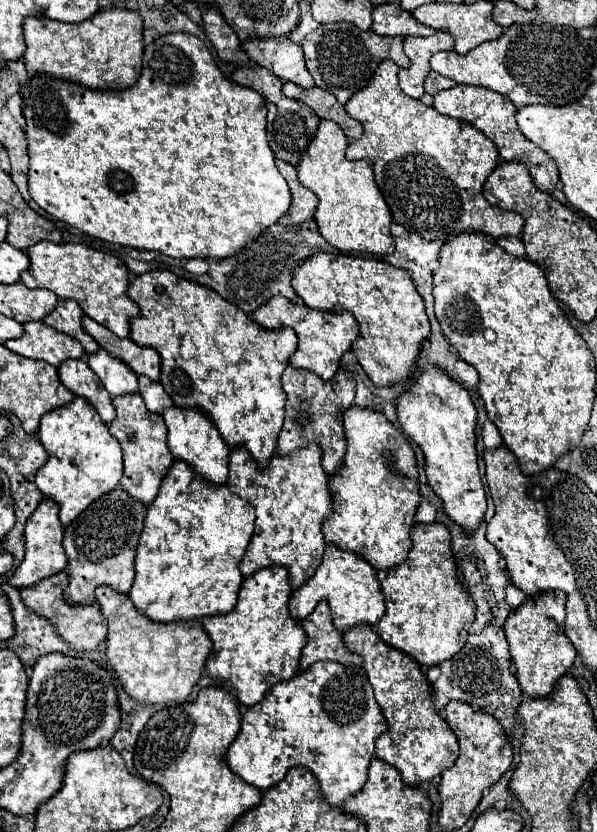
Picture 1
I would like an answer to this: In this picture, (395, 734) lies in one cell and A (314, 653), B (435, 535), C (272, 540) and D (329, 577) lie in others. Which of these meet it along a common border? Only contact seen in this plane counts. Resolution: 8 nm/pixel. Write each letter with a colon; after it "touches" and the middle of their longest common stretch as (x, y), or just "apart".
A: touches (352, 650)
B: touches (398, 648)
C: apart
D: touches (359, 624)

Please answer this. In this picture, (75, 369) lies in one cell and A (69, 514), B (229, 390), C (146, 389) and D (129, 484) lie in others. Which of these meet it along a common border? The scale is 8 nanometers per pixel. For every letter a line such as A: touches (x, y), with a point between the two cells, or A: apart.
A: touches (93, 407)
B: apart
C: apart
D: touches (115, 411)

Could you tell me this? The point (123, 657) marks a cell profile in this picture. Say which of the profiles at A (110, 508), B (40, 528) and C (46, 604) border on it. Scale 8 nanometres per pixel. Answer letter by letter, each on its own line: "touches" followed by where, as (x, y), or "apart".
A: touches (111, 587)
B: apart
C: touches (105, 619)

